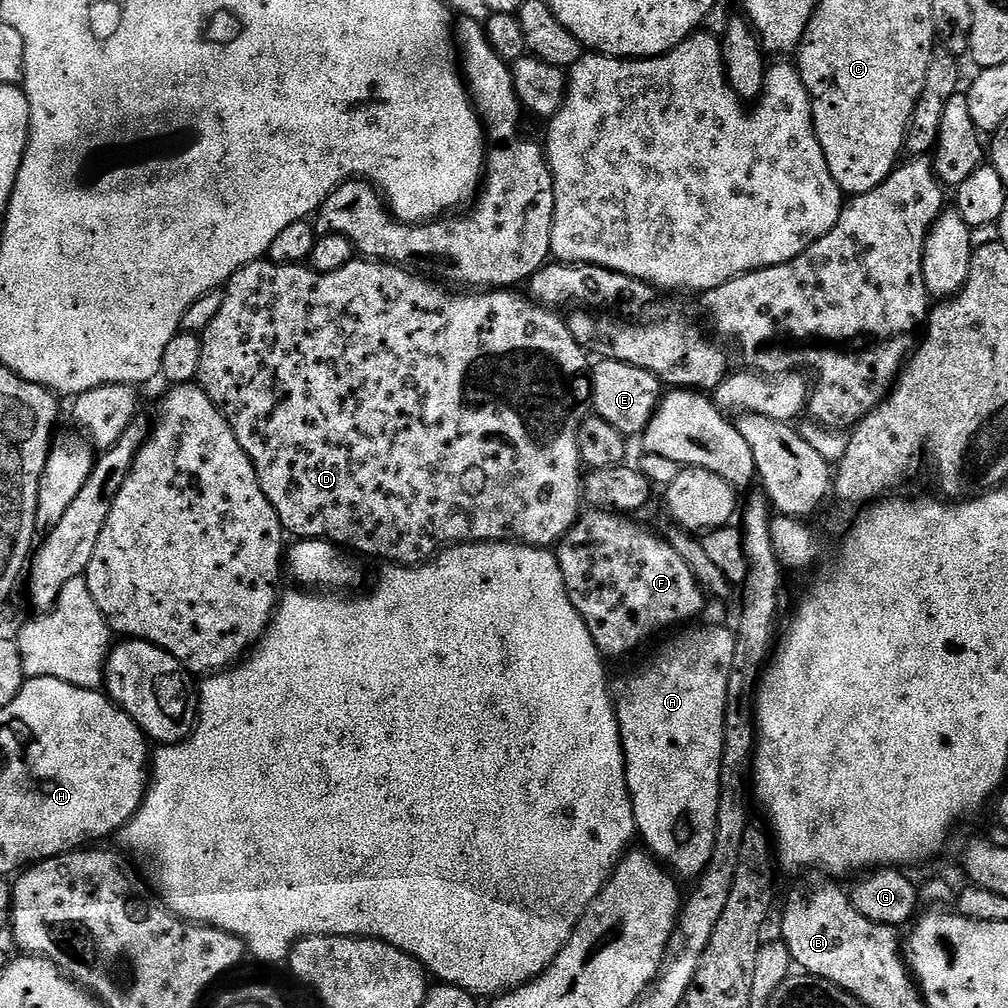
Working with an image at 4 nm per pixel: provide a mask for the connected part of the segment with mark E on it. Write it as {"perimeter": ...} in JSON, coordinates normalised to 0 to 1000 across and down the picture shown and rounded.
{"perimeter":[[[595,355],[586,362],[585,380],[587,382],[587,404],[592,414],[615,428],[620,435],[627,435],[627,433],[631,435],[642,428],[643,421],[657,396],[655,376],[645,371],[645,367],[625,363],[616,357]]]}

